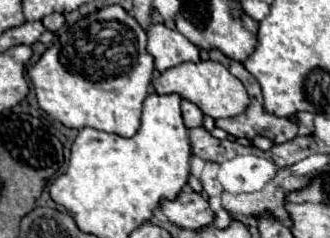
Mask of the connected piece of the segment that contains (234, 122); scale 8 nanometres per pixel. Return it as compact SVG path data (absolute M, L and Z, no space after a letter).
M212 49L210 51L210 59L212 61L218 61L222 63L234 77L238 77L246 87L248 87L248 95L250 95L250 105L246 109L246 113L238 115L238 117L228 117L228 119L216 119L216 127L224 129L226 133L234 135L234 137L240 137L240 139L254 139L254 137L268 137L272 143L286 143L290 139L294 139L298 135L298 125L292 123L290 119L280 119L280 117L274 117L274 115L268 115L264 109L262 109L262 91L260 91L260 85L258 81L246 71L246 67L240 63L240 61L234 61L230 57L226 57L222 51L218 49Z

